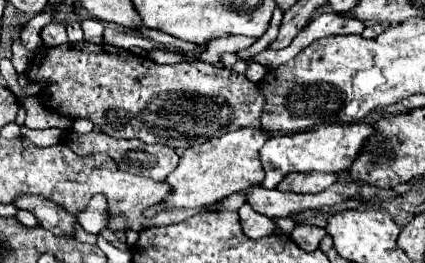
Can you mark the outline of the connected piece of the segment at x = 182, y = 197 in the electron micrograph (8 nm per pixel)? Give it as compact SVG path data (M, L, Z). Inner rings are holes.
M241 127L235 133L227 133L215 139L209 139L203 145L193 145L189 147L177 169L167 177L167 183L171 185L171 195L165 205L149 207L145 211L147 217L153 217L157 211L163 207L203 207L217 203L225 197L229 197L235 191L249 189L251 185L259 185L265 177L261 159L259 159L259 149L263 143L271 137L269 131L263 131L259 127Z

